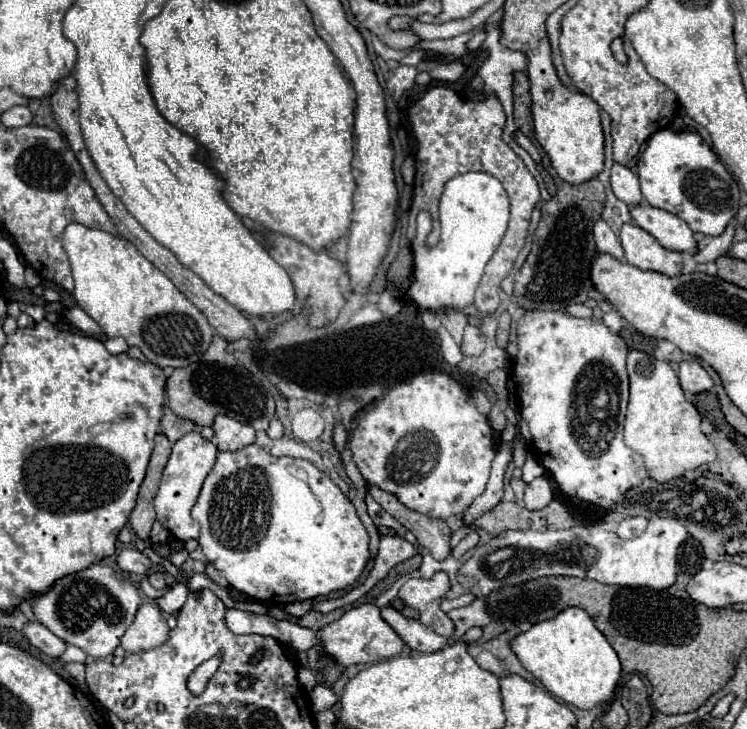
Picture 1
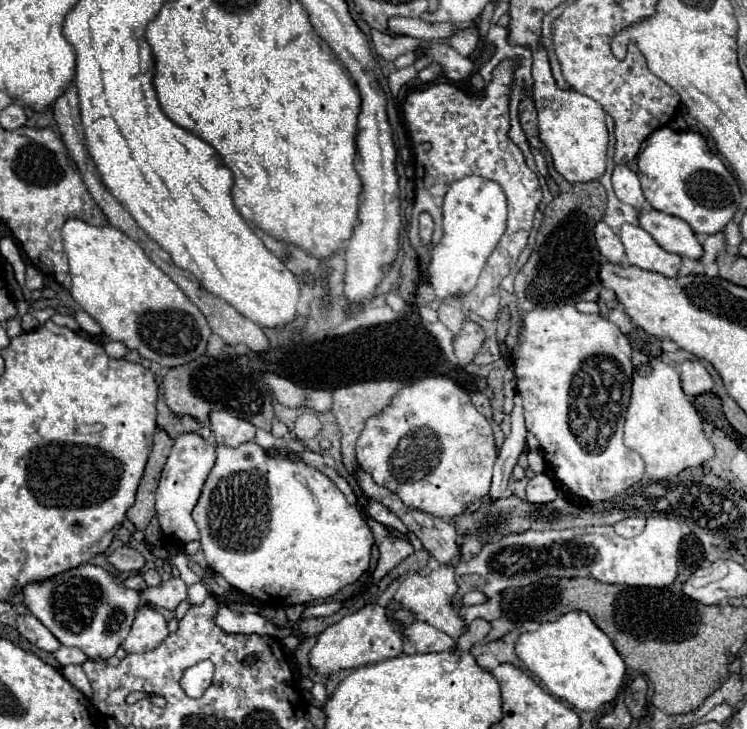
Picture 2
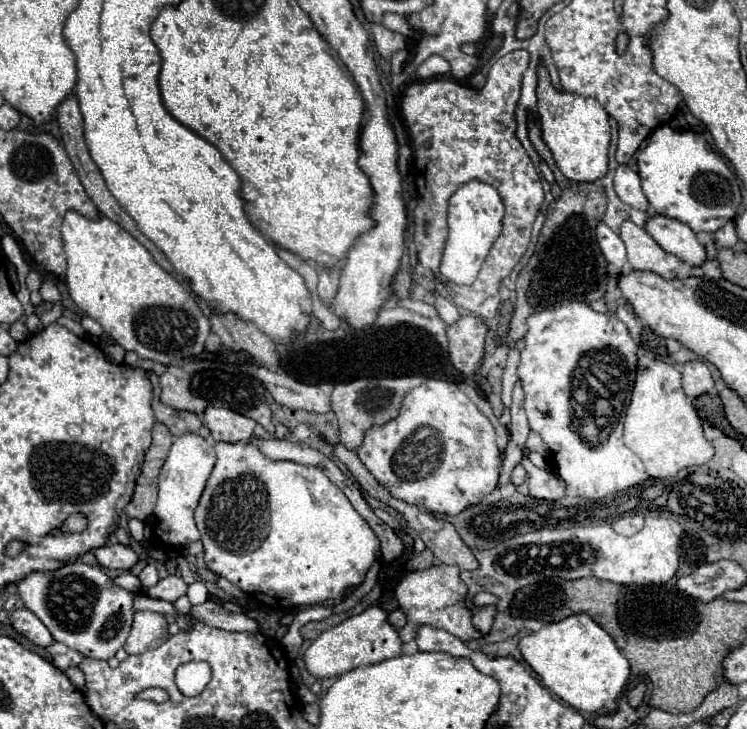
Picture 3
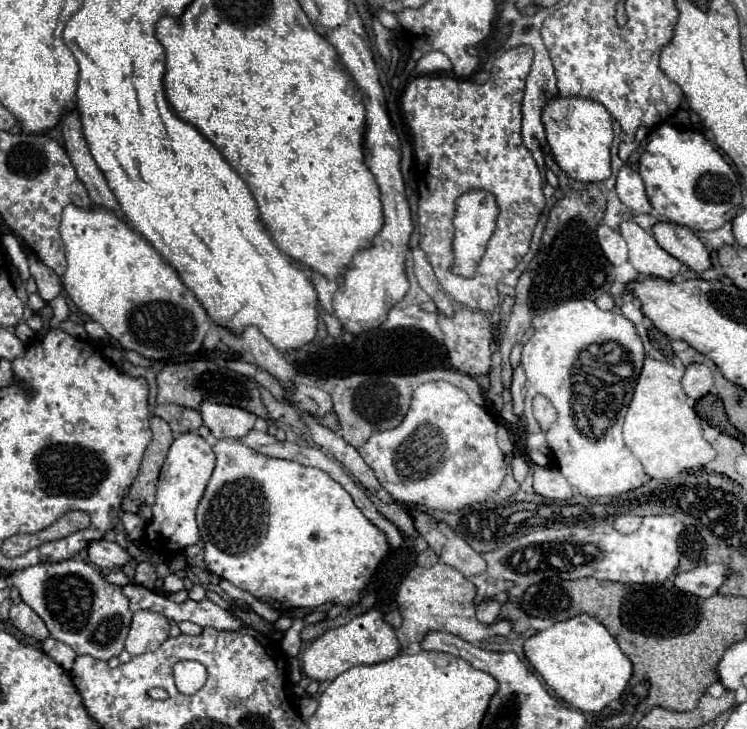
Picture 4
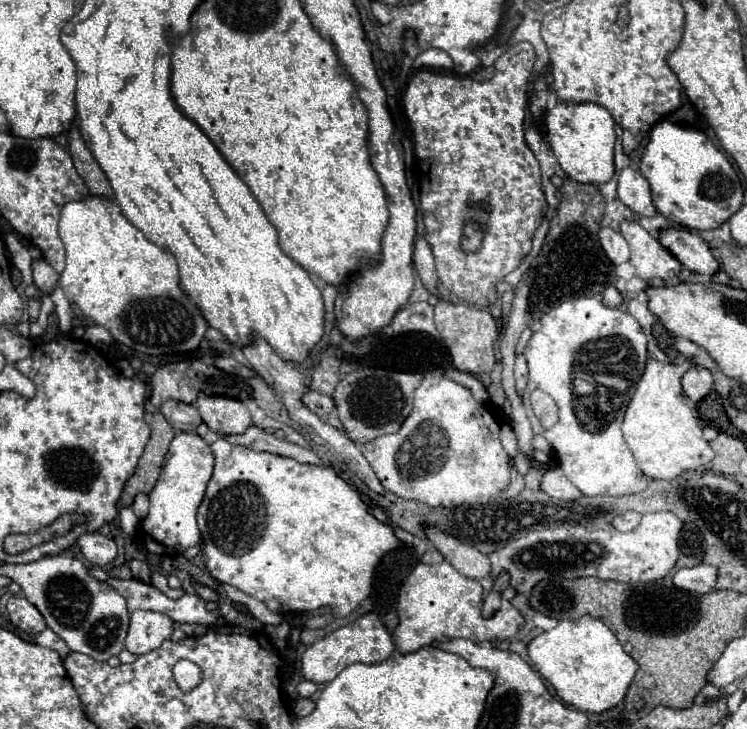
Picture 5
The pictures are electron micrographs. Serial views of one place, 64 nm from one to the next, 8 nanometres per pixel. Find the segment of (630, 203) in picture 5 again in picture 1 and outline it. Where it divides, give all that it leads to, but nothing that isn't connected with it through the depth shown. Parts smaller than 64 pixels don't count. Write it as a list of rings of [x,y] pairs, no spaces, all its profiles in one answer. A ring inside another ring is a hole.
[[[614,164],[612,172],[610,172],[610,184],[612,184],[616,198],[626,202],[628,206],[636,206],[642,202],[638,176],[630,168],[626,168],[622,164]]]

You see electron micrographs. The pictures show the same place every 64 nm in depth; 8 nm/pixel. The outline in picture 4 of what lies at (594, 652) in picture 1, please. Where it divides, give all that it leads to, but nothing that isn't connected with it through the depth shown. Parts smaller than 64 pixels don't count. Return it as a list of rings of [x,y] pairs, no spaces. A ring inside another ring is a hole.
[[[580,614],[570,620],[556,622],[548,630],[542,630],[542,632],[526,638],[524,640],[524,654],[530,660],[530,664],[534,666],[534,670],[554,690],[554,694],[582,712],[598,712],[608,702],[618,700],[622,696],[630,676],[632,676],[632,662],[620,652],[616,640],[610,636],[610,632],[588,614]]]

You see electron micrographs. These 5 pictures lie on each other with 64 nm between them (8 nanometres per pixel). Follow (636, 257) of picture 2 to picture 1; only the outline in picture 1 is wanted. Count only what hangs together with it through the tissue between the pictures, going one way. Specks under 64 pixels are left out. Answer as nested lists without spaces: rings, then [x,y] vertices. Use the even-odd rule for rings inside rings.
[[[636,224],[620,228],[620,242],[626,248],[626,262],[640,270],[656,270],[666,276],[678,276],[682,270],[682,254],[660,246]]]

